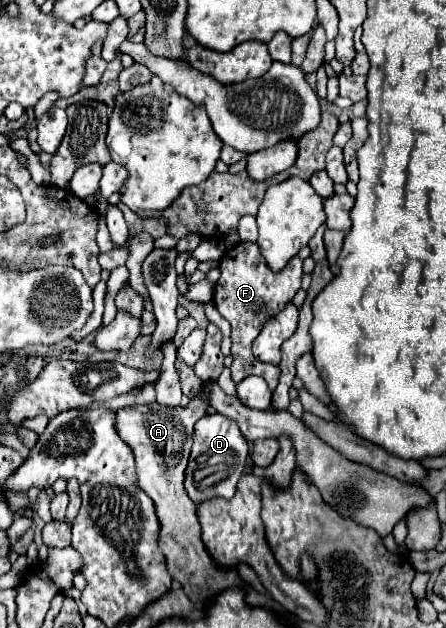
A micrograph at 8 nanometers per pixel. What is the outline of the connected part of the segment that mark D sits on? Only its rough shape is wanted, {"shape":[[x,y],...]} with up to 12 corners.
{"shape":[[219,413],[195,423],[185,489],[231,499],[249,445]]}

